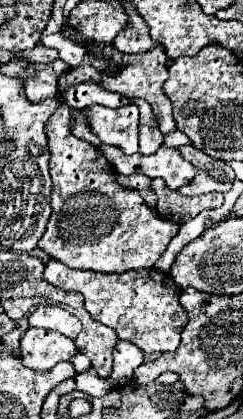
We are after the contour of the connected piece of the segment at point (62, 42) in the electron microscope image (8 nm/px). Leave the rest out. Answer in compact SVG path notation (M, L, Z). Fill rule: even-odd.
M61 32L45 36L43 44L45 44L45 46L53 46L53 48L57 48L57 50L59 50L59 58L61 58L63 62L67 62L69 66L79 64L79 62L83 60L85 52L87 52L81 44L77 44L77 42L73 42L73 40L63 38L63 34L61 34Z

